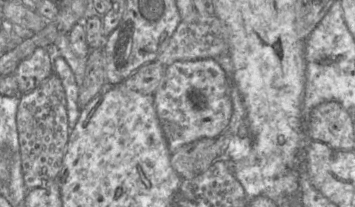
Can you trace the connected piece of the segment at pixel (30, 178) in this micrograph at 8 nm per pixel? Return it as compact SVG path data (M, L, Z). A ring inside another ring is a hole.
M52 73L34 90L20 95L17 129L26 188L38 188L58 177L69 140L66 97L60 78Z

